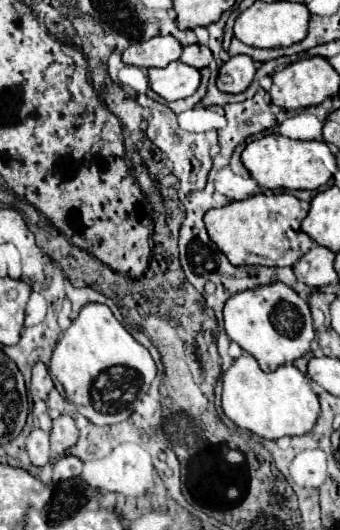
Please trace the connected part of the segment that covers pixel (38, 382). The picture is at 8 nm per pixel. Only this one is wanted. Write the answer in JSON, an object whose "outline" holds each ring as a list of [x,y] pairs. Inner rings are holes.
{"outline":[[[36,362],[34,368],[32,368],[32,386],[30,386],[32,396],[46,400],[46,396],[52,388],[54,388],[54,382],[52,382],[48,368],[44,366],[44,362]]]}

